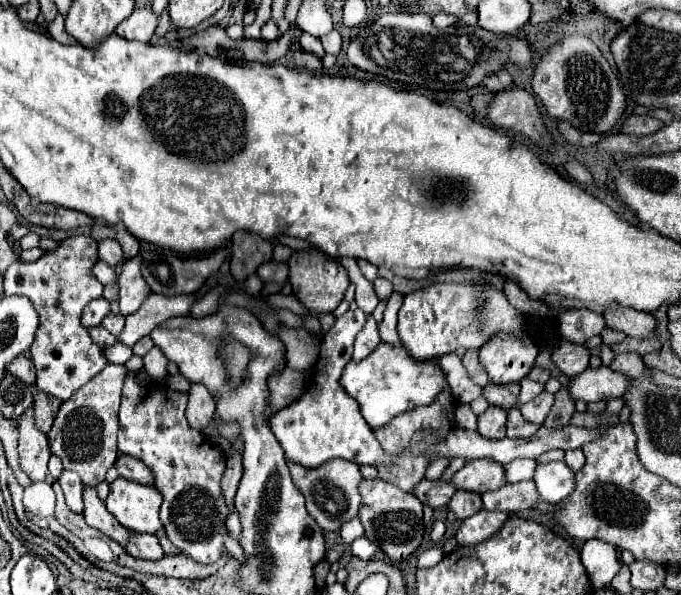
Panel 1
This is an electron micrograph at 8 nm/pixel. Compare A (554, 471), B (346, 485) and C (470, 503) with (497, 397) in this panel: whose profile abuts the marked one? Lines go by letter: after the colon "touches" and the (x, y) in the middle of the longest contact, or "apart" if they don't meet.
A: apart
B: apart
C: apart

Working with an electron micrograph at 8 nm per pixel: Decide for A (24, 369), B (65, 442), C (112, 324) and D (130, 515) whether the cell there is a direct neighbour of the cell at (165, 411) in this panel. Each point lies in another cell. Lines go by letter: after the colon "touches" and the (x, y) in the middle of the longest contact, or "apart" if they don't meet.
A: apart
B: touches (118, 412)
C: apart
D: touches (160, 506)

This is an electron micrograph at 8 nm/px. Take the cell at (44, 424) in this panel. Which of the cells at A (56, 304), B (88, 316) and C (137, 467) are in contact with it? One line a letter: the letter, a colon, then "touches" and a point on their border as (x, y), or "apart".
A: touches (49, 393)
B: apart
C: apart

